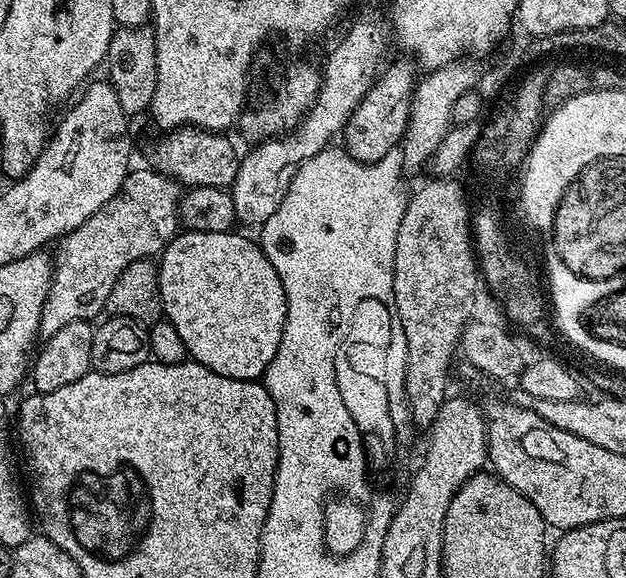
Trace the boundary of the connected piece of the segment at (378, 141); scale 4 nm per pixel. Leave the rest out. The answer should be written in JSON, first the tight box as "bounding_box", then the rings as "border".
{"bounding_box":[342,60,417,165],"border":[[[410,60],[407,61],[395,61],[388,69],[386,66],[376,76],[371,88],[360,99],[355,110],[349,115],[349,119],[343,124],[342,148],[347,150],[352,159],[360,161],[362,165],[380,161],[403,140],[403,131],[407,126],[411,110],[411,97],[415,93],[417,84],[416,66]]]}

